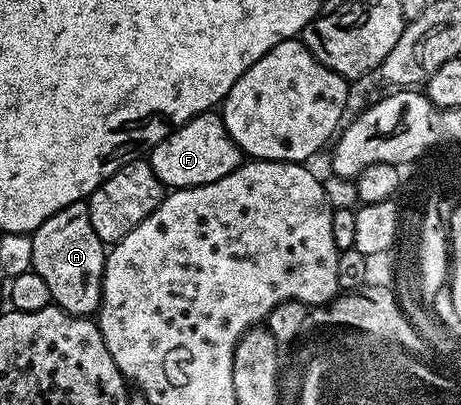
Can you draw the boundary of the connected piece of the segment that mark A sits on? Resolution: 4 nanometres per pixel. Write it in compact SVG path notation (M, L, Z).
M86 200L73 203L45 219L45 223L30 234L30 239L33 243L31 269L45 279L53 304L74 317L98 314L107 253L104 241L93 231Z

